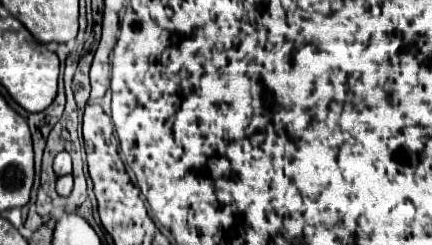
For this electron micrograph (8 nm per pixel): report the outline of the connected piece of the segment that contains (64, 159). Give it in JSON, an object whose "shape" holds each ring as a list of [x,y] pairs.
{"shape":[[[66,151],[58,153],[56,159],[54,159],[54,173],[56,177],[58,175],[68,175],[72,171],[72,161],[70,161],[70,155]]]}

